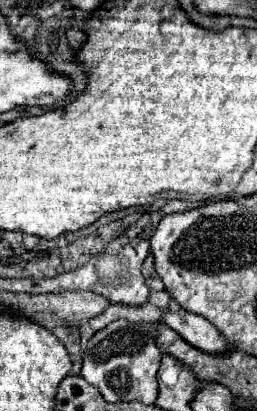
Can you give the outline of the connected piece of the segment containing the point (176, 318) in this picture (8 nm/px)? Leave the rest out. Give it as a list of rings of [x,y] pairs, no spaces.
[[[164,310],[160,316],[160,322],[170,326],[172,330],[176,330],[188,344],[192,344],[204,352],[220,354],[220,352],[228,350],[222,334],[204,316],[192,314],[188,310],[178,310],[178,312]]]

